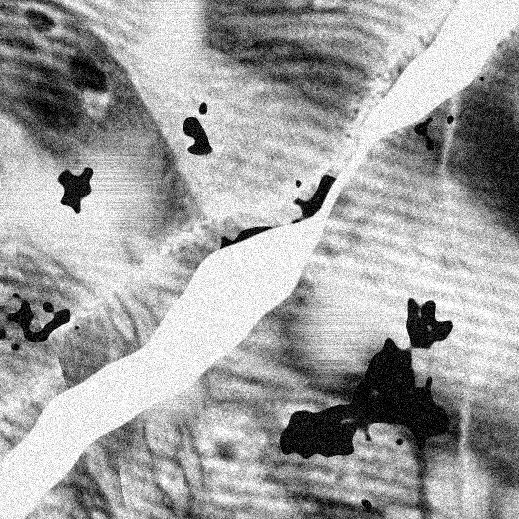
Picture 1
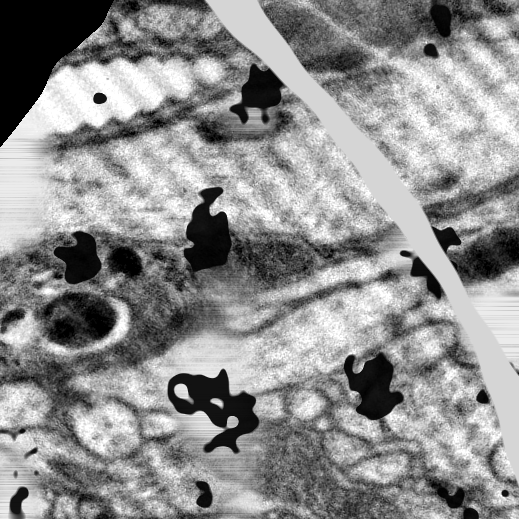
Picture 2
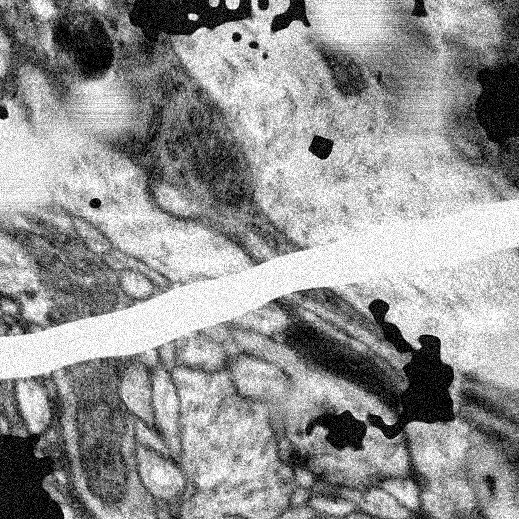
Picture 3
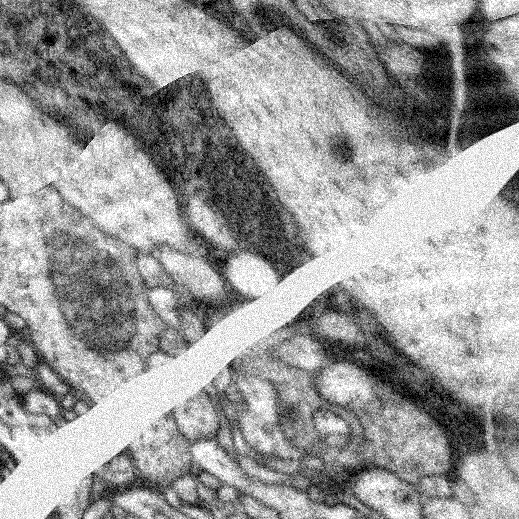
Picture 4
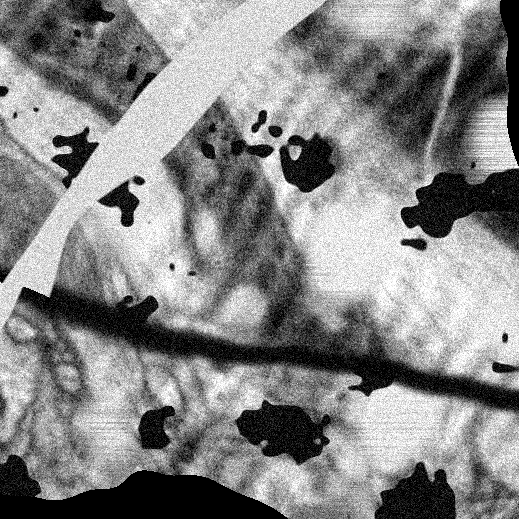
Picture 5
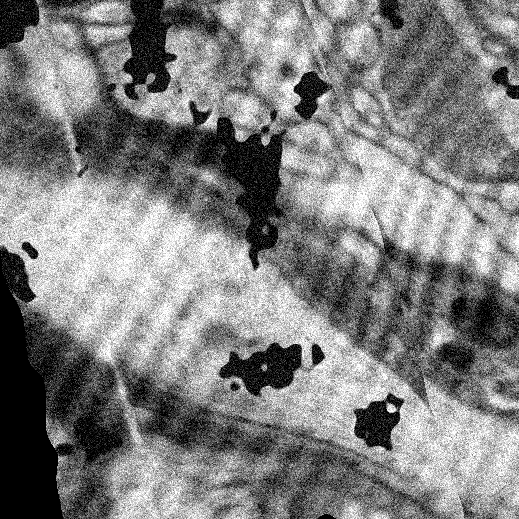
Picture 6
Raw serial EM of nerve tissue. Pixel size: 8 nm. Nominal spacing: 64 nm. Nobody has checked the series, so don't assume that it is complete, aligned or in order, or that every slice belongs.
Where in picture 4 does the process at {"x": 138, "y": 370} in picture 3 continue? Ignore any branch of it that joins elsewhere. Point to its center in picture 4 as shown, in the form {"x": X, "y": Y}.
{"x": 196, "y": 413}

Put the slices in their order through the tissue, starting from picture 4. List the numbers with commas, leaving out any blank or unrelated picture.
4, 5, 1, 6, 3, 2

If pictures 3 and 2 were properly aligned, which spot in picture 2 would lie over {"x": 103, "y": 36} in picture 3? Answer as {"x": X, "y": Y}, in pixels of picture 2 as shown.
{"x": 85, "y": 298}

